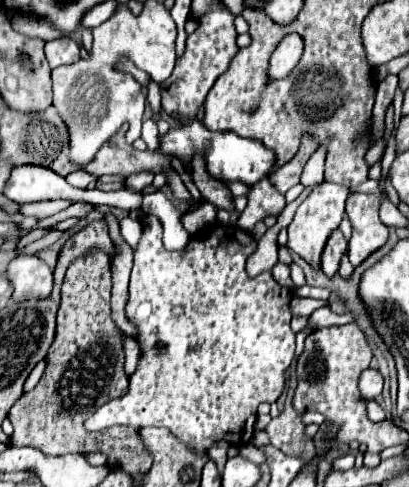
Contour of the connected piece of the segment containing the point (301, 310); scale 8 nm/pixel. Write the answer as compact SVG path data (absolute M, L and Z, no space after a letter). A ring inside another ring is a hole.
M294 297L290 302L290 311L293 316L309 316L313 311L322 306L329 306L329 302L314 298Z

